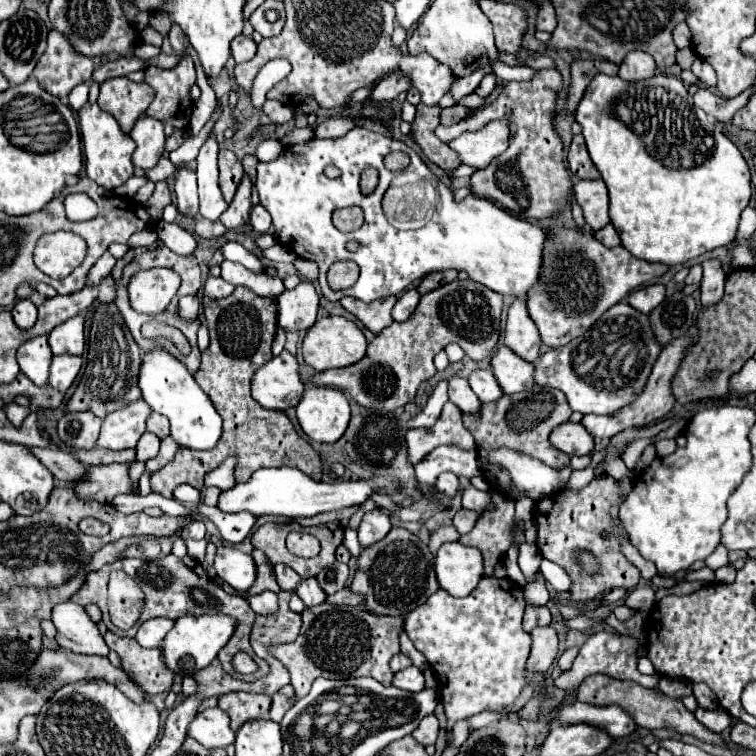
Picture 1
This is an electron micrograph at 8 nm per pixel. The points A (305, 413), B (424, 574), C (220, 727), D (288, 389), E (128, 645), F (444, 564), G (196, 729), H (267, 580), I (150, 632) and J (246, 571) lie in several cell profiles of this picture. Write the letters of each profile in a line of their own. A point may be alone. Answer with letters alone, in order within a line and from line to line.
A
B
C G
D
E
F
H
I
J

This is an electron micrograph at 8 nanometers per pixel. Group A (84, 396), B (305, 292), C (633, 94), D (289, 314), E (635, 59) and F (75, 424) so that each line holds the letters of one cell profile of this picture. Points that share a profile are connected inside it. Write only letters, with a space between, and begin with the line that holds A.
A
B D
C
E
F

